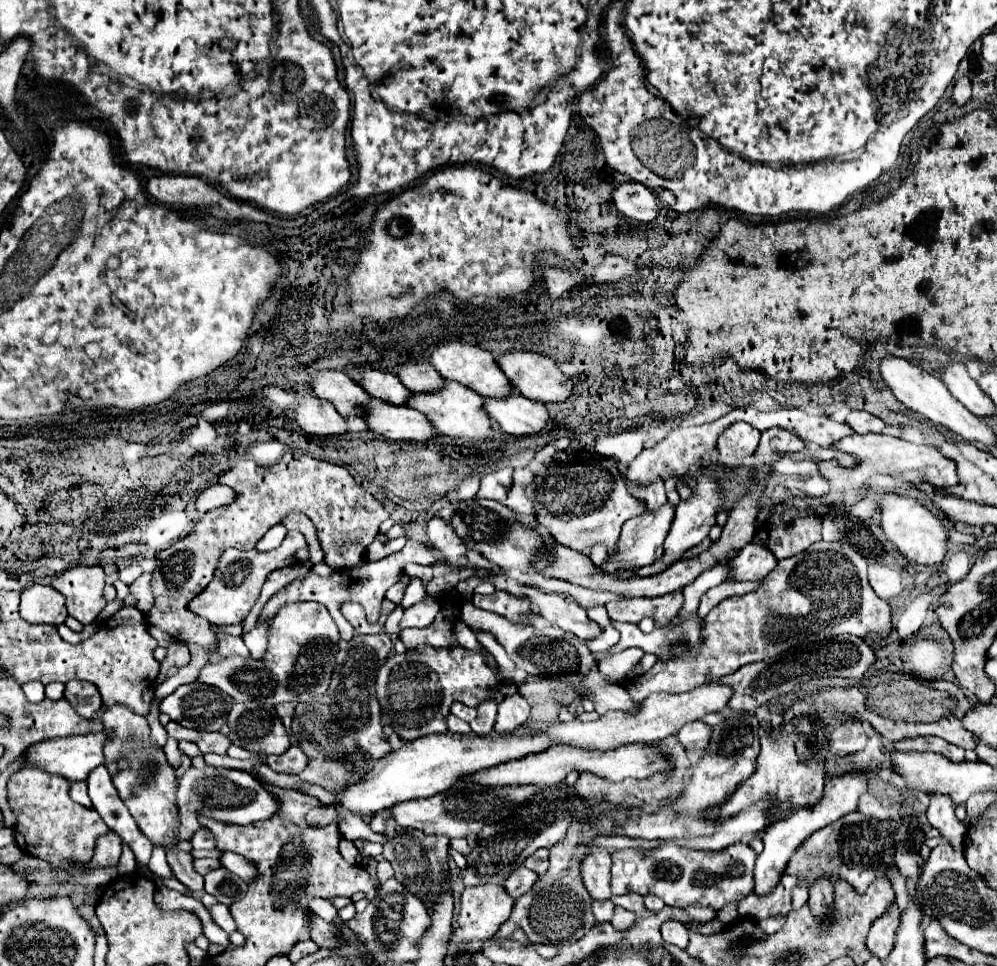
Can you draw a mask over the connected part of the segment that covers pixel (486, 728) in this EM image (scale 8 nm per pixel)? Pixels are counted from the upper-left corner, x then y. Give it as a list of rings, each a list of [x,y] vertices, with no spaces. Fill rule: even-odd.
[[[488,699],[484,703],[480,703],[478,709],[478,717],[470,723],[472,731],[474,733],[480,733],[480,735],[490,735],[492,733],[492,725],[494,725],[494,719],[496,719],[496,709],[498,709],[498,703]]]

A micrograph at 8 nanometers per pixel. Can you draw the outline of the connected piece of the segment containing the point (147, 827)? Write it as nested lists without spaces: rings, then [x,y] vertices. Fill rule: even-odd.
[[[128,739],[128,743],[124,743],[124,757],[130,759],[130,769],[120,771],[114,777],[114,787],[120,799],[124,799],[124,805],[136,819],[136,825],[144,833],[144,837],[150,839],[152,845],[160,845],[166,849],[166,859],[174,877],[192,893],[202,891],[204,879],[192,869],[192,855],[178,849],[180,815],[176,803],[176,771],[168,765],[164,751],[150,743],[136,743]]]

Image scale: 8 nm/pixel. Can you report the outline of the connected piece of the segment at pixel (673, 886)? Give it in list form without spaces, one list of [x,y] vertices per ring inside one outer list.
[[[664,843],[650,851],[624,849],[612,853],[612,893],[652,893],[672,907],[684,909],[688,905],[704,905],[720,911],[724,905],[752,893],[754,861],[756,853],[744,843],[736,843],[720,851],[698,851],[676,843]]]

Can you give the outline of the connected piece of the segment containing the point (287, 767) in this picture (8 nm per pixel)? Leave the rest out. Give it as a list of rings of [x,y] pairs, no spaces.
[[[292,745],[284,755],[270,755],[268,757],[268,767],[274,769],[276,773],[296,775],[296,773],[304,771],[306,765],[308,765],[308,757],[304,755],[304,751],[298,745]]]

